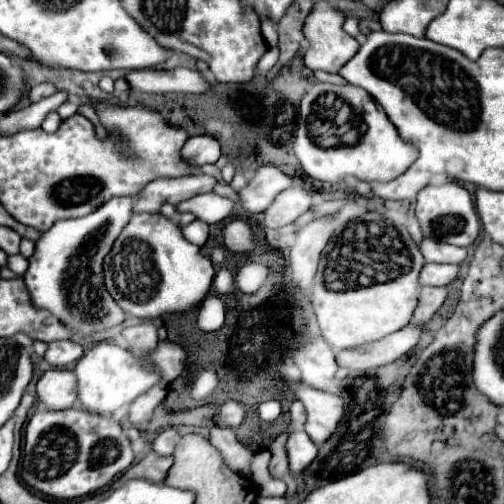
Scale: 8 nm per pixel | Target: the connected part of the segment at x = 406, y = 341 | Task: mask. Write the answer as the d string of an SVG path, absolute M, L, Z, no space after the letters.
M406 326L378 342L346 348L336 356L336 360L340 366L348 366L352 370L368 370L382 364L390 364L418 344L422 330L424 326Z

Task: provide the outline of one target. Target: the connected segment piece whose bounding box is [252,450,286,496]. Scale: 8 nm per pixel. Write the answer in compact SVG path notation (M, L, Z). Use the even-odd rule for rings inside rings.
M264 450L264 452L258 452L252 460L252 480L256 484L256 490L258 490L260 496L272 496L272 494L284 496L286 494L286 484L278 478L270 476L268 458L270 458L270 454L268 454L268 450Z

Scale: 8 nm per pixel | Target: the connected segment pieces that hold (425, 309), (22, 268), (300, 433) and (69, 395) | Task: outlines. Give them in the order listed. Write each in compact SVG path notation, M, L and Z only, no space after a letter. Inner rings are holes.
M424 286L420 292L420 302L414 312L414 320L410 324L426 324L434 312L442 306L446 300L446 288L444 286Z
M16 254L16 256L10 256L8 258L8 268L10 270L14 270L16 274L24 274L26 272L26 268L28 268L28 260L24 258L24 256L20 256L20 254Z
M294 430L288 440L288 456L290 456L290 470L294 474L300 474L314 462L314 458L318 456L318 448L306 436L304 430Z
M50 368L36 384L36 394L48 410L66 410L76 404L76 376L70 368Z

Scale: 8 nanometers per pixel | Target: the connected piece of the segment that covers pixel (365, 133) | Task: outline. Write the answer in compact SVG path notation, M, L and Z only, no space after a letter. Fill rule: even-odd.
M314 82L312 88L304 94L302 106L300 106L300 124L294 140L294 152L300 160L302 170L322 182L342 182L346 178L358 178L366 182L388 182L406 172L406 168L416 160L418 150L414 144L404 140L396 126L388 120L386 112L374 98L352 84L346 86L334 86L324 82ZM334 100L344 102L350 106L348 126L336 124L332 114L338 114L340 104L336 106Z

